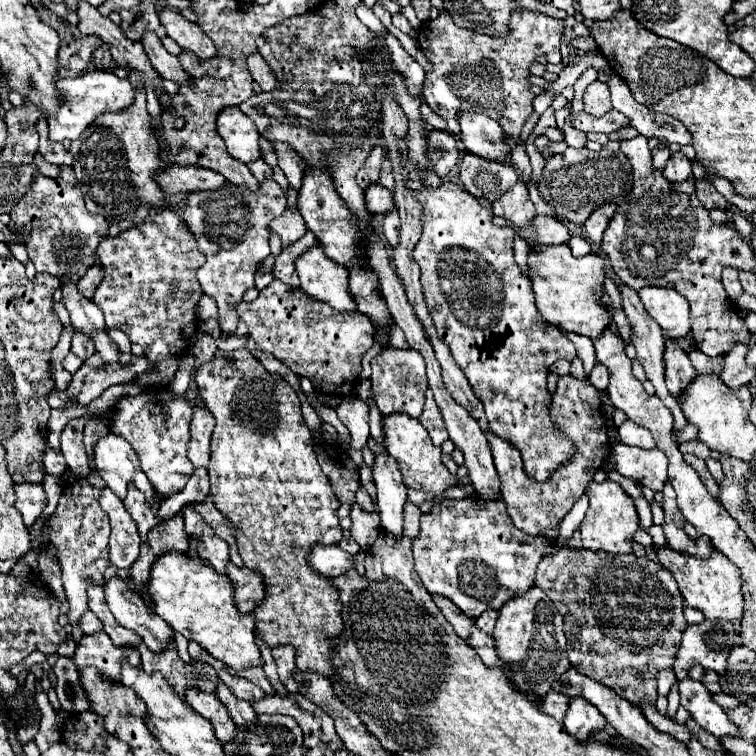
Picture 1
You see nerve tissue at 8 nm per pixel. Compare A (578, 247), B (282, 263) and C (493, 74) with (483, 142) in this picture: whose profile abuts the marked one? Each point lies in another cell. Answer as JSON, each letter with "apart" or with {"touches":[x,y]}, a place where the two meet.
{"A":"apart","B":"apart","C":{"touches":[478,112]}}

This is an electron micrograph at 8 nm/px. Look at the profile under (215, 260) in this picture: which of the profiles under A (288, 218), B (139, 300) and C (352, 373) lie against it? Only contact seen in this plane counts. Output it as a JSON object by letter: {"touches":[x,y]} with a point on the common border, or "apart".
{"A":{"touches":[276,217]},"B":{"touches":[199,250]},"C":{"touches":[236,310]}}

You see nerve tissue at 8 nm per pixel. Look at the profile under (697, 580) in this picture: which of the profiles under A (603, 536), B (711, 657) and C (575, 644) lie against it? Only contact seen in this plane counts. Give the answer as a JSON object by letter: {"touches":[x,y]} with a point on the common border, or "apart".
{"A":"apart","B":{"touches":[721,620]},"C":{"touches":[675,582]}}

